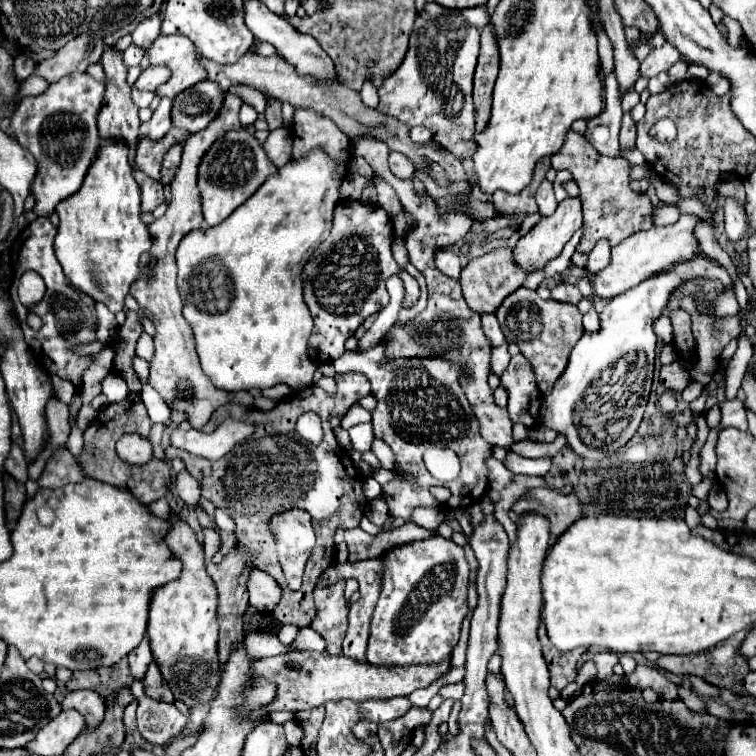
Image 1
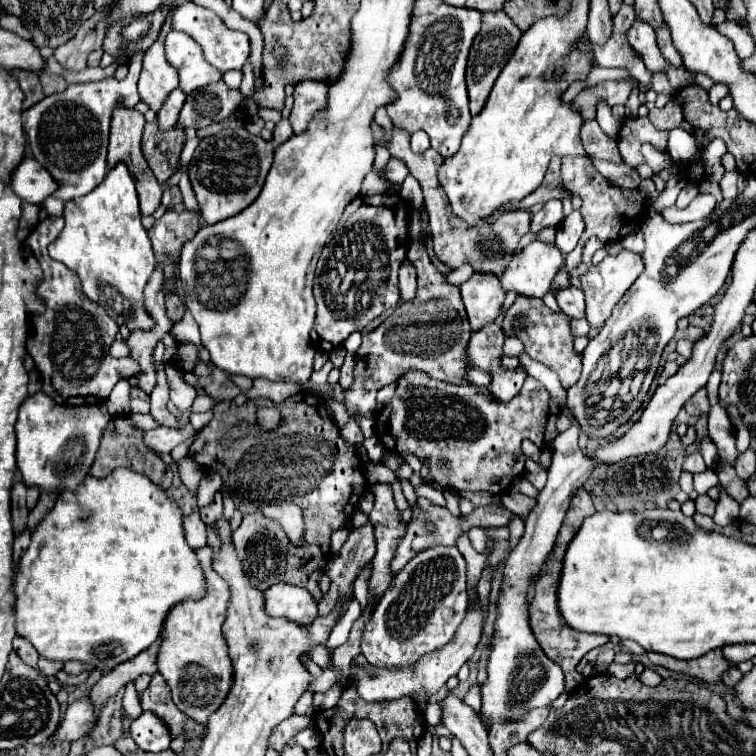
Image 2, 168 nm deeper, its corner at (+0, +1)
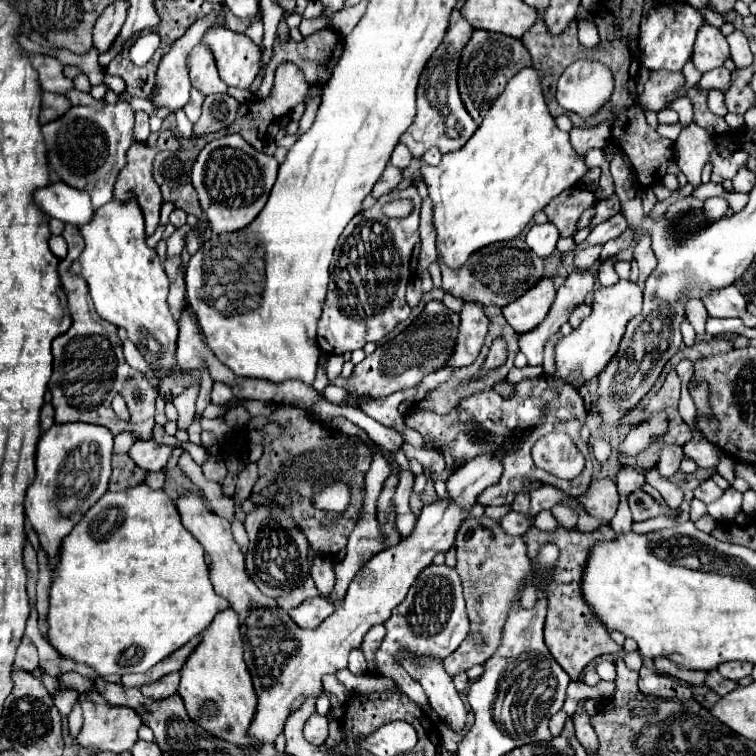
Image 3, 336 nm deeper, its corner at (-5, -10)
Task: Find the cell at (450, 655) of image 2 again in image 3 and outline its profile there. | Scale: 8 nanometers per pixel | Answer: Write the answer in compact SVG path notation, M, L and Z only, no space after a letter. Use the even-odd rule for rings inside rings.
M477 516L477 518L469 518L463 522L457 540L455 540L455 548L457 548L457 574L461 576L461 584L463 584L463 594L465 594L465 602L467 602L467 614L471 620L471 632L467 642L461 644L461 648L457 648L449 658L445 658L445 670L449 676L455 676L461 670L469 670L475 664L485 664L489 660L489 656L493 656L493 652L499 646L501 640L501 632L509 614L509 608L513 606L513 602L519 602L521 608L533 608L539 600L539 592L537 586L531 582L531 560L527 556L527 544L523 538L515 538L503 532L499 520L493 520L489 516Z

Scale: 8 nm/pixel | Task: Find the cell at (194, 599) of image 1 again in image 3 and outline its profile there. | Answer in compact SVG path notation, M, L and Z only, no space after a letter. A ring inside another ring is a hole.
M229 608L225 612L219 612L213 624L203 632L201 644L181 668L179 694L185 702L187 714L195 720L195 724L231 744L253 744L247 730L257 708L257 694L253 692L253 680L243 660L243 642L235 610Z

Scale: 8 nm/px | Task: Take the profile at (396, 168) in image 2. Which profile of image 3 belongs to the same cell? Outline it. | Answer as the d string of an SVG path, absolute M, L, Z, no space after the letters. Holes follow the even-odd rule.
M389 164L389 166L385 168L385 172L381 174L381 178L377 180L377 184L373 186L373 190L371 190L371 196L373 196L373 198L379 198L379 196L383 196L383 194L387 194L387 192L395 190L395 188L397 188L397 184L399 184L401 180L403 180L403 176L401 176L401 170Z

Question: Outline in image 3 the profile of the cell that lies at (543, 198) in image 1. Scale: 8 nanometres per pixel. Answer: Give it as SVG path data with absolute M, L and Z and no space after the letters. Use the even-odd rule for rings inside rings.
M551 222L533 224L525 236L527 246L541 258L547 258L553 254L553 250L557 248L557 240L559 240L559 232Z

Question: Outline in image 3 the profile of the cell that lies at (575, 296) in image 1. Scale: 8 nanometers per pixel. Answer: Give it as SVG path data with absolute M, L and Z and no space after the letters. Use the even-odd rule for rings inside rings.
M581 304L581 306L577 306L577 308L573 310L573 314L571 314L571 318L569 318L569 324L571 324L573 328L577 328L589 314L591 314L591 306Z

